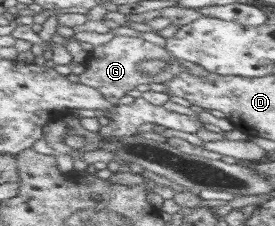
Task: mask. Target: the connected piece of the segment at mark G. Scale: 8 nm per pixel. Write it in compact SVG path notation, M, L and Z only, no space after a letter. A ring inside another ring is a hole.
M114 36L103 44L93 46L88 51L87 59L84 61L85 71L78 74L79 83L96 89L106 99L108 104L112 106L117 105L118 99L124 97L126 91L134 89L136 85L140 85L140 83L148 84L153 81L162 84L170 80L172 76L176 76L176 74L185 71L185 68L176 59L173 59L172 55L168 55L168 53L163 47L145 41L139 36ZM150 59L160 59L160 61L166 63L166 66L155 77L146 77L146 75L142 74L136 68L138 61L150 61Z

